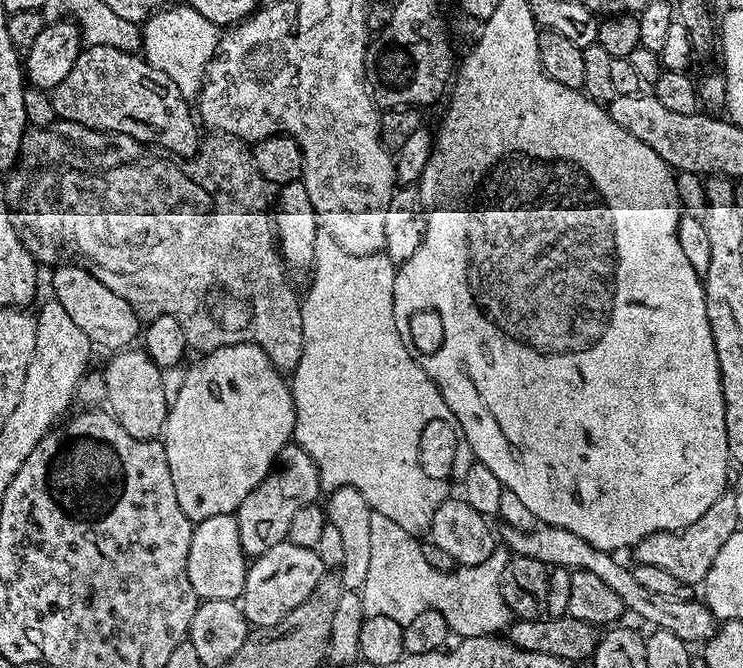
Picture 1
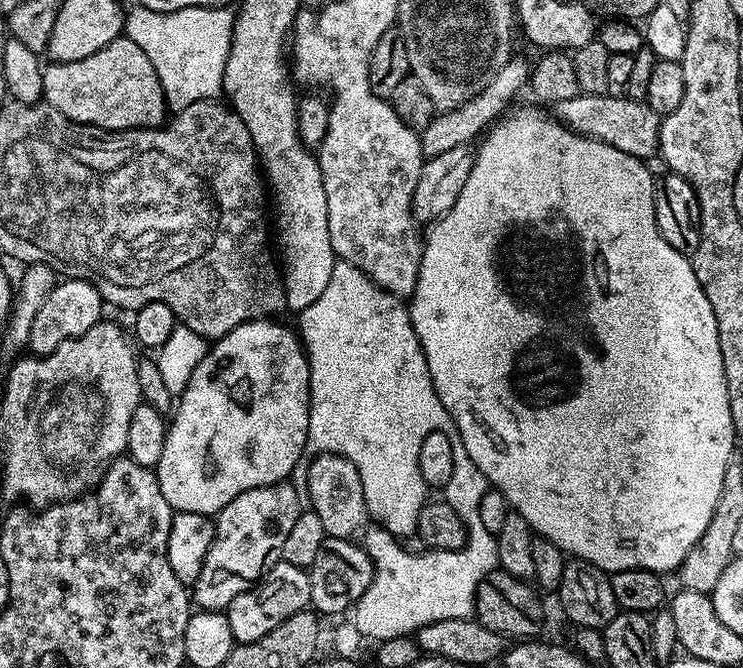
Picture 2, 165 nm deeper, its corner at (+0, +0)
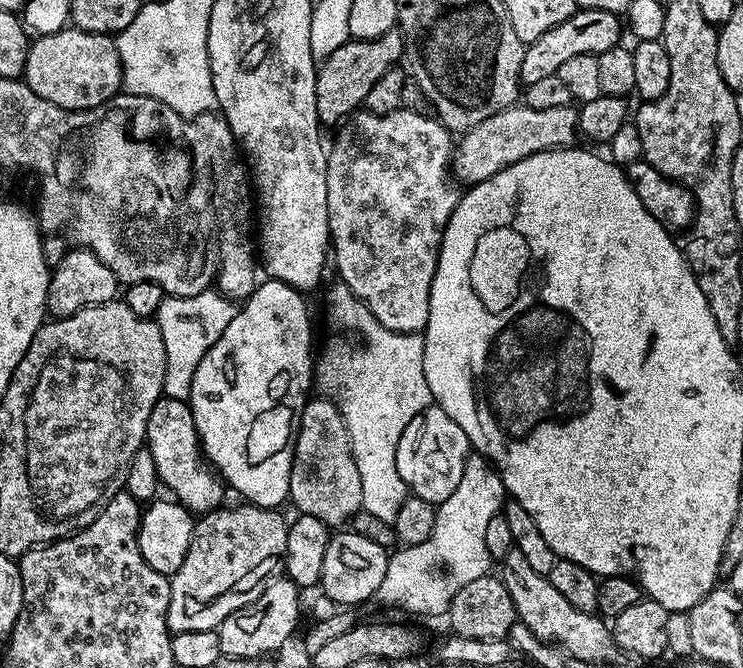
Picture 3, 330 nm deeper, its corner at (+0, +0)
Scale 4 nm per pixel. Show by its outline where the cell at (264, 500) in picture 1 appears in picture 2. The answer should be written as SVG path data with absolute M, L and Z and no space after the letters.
M281 482L246 490L216 513L216 533L210 542L210 550L206 550L202 570L190 588L190 596L197 609L205 612L227 610L238 594L280 563L282 542L286 542L302 511L300 500L302 504L301 493L300 496L296 493L292 482Z

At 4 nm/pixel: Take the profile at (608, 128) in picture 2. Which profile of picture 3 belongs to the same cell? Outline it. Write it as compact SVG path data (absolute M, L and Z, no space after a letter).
M520 102L506 110L498 110L498 114L489 116L463 133L453 151L450 168L459 183L471 186L489 180L522 158L550 152L554 148L567 148L575 145L577 140L578 112L572 104L554 106L550 110L534 110Z

